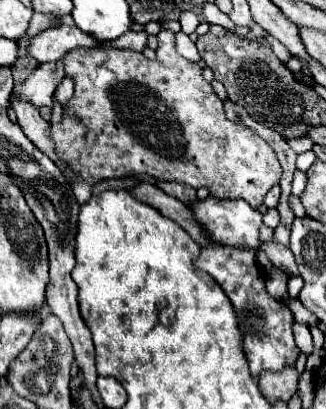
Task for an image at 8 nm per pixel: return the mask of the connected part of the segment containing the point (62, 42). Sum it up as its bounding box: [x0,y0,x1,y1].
[30,26,98,64]

